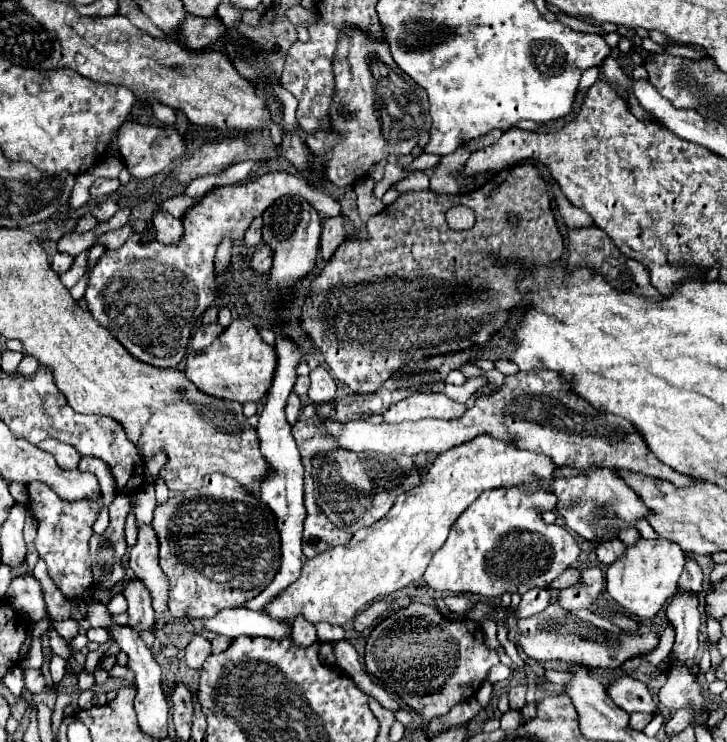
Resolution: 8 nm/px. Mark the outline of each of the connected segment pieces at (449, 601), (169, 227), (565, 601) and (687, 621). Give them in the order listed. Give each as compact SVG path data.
M462 594L446 596L446 598L444 598L444 604L446 604L446 608L452 610L452 612L466 614L466 612L468 612L468 606L470 606L470 598L468 598L468 596L462 596Z
M158 212L154 218L154 230L156 238L160 238L162 242L176 242L182 236L182 222L172 218L170 214Z
M598 566L594 568L586 568L580 574L580 580L574 586L568 586L564 590L560 590L558 594L558 604L564 610L582 610L588 608L594 600L600 598L604 588L604 576L602 570Z
M678 590L666 606L666 616L674 624L676 642L670 656L688 662L698 650L698 628L702 624L700 598L694 592Z

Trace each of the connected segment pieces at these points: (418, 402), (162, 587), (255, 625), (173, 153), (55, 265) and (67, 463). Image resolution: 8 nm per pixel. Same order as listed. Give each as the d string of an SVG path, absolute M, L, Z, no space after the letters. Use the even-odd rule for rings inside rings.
M416 394L392 404L382 416L384 422L422 420L422 418L460 418L466 404L450 400L446 394Z
M142 526L138 530L138 542L130 550L130 568L148 588L154 612L164 614L168 610L170 586L168 586L168 576L162 572L158 564L158 540L150 526Z
M244 606L236 610L218 612L214 618L206 620L206 628L210 632L216 632L228 638L238 638L246 634L246 636L264 636L272 640L284 640L290 636L288 634L290 624L286 620L274 620L260 612L248 610Z
M124 122L118 130L118 148L122 162L130 176L134 178L148 178L154 174L160 174L172 160L184 154L186 142L178 136L174 128L158 128L158 126L144 126L134 122Z
M56 252L56 254L52 256L52 270L54 270L56 274L68 272L68 270L72 268L72 264L74 264L74 256L70 256L70 254L66 254L66 252Z
M42 440L42 442L38 444L38 448L50 452L50 454L56 458L56 464L58 464L62 470L74 470L74 468L78 466L80 454L78 454L72 446L64 444L64 442L60 442L60 440Z

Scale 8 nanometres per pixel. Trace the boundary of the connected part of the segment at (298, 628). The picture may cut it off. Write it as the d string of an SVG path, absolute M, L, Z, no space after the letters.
M300 616L292 622L292 642L298 648L308 648L316 642L316 628L314 624L308 624L306 620L300 620Z

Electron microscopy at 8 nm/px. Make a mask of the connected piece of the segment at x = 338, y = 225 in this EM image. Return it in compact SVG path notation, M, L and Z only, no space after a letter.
M328 218L322 226L322 236L320 236L320 254L322 254L322 258L330 260L332 254L342 244L342 240L344 240L342 218Z

